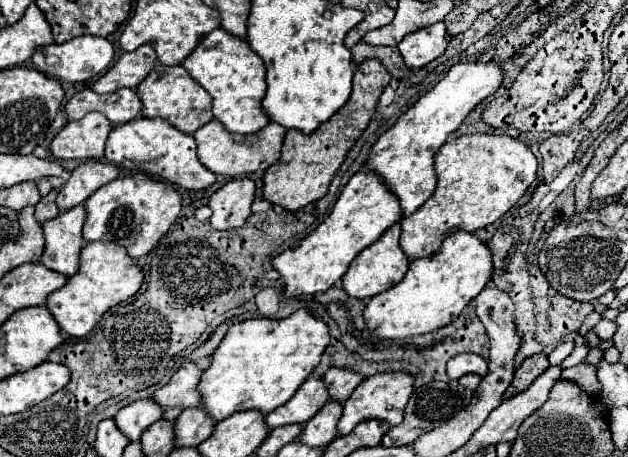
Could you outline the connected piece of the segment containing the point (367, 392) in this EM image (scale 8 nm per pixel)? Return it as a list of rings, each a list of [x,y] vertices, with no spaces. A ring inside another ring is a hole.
[[[383,372],[365,378],[343,404],[343,414],[337,424],[337,436],[347,436],[359,422],[365,420],[383,420],[389,426],[397,426],[403,422],[403,410],[413,392],[413,376],[407,372]]]

